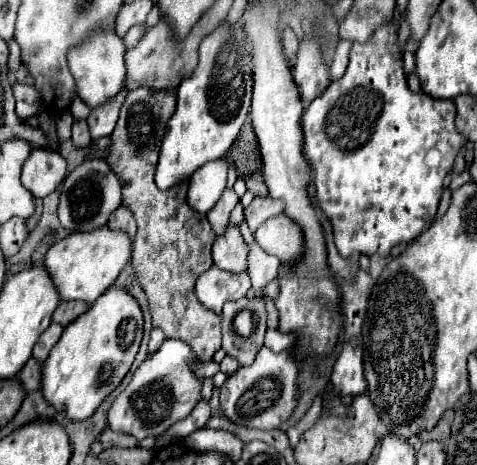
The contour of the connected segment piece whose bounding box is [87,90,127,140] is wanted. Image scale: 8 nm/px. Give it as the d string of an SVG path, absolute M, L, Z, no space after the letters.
M123 90L115 100L111 100L107 104L103 104L101 108L95 108L89 112L87 124L89 124L93 140L97 140L101 136L109 136L113 132L117 118L119 118L119 106L123 104L125 94L127 94L127 90Z

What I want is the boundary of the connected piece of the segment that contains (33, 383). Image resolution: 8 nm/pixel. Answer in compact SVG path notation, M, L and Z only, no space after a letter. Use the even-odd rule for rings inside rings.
M31 358L19 372L19 382L23 384L25 392L35 392L41 386L41 364Z

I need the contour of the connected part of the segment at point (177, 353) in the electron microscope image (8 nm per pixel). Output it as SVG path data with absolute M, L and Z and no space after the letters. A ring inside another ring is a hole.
M165 340L159 352L149 356L135 372L131 384L115 398L109 410L109 428L121 434L131 434L137 440L147 436L157 438L177 420L189 416L195 404L201 400L201 384L193 374L195 354L183 340Z

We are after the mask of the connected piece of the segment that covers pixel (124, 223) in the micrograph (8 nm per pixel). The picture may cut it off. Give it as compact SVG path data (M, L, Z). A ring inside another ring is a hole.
M117 208L113 214L111 214L111 220L107 224L111 230L121 230L125 232L131 240L135 240L135 232L137 232L137 226L135 226L135 218L133 214L127 210L127 208Z

